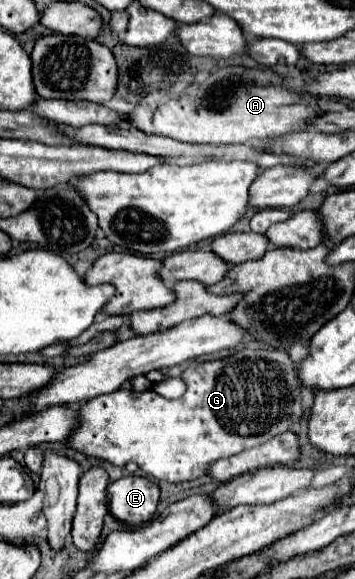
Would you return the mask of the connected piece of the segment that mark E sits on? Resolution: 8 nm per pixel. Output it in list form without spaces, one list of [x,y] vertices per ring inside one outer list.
[[[124,476],[108,484],[110,514],[128,526],[146,524],[156,512],[158,498],[158,484],[142,476]]]

